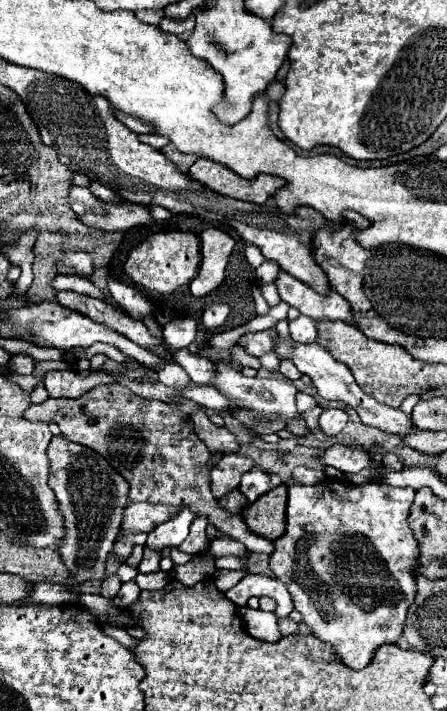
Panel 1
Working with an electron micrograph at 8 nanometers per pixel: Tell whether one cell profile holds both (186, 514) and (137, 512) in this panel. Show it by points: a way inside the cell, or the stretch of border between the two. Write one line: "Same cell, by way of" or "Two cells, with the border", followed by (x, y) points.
Two cells, with the border (148, 534), (160, 523), (168, 520), (169, 516), (172, 516), (178, 509)

